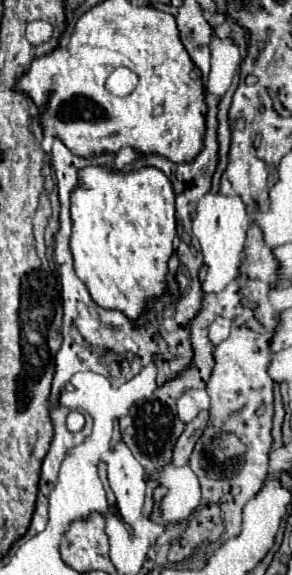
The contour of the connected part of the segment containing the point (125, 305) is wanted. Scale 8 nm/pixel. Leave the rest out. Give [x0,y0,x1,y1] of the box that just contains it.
[70,167,176,321]

